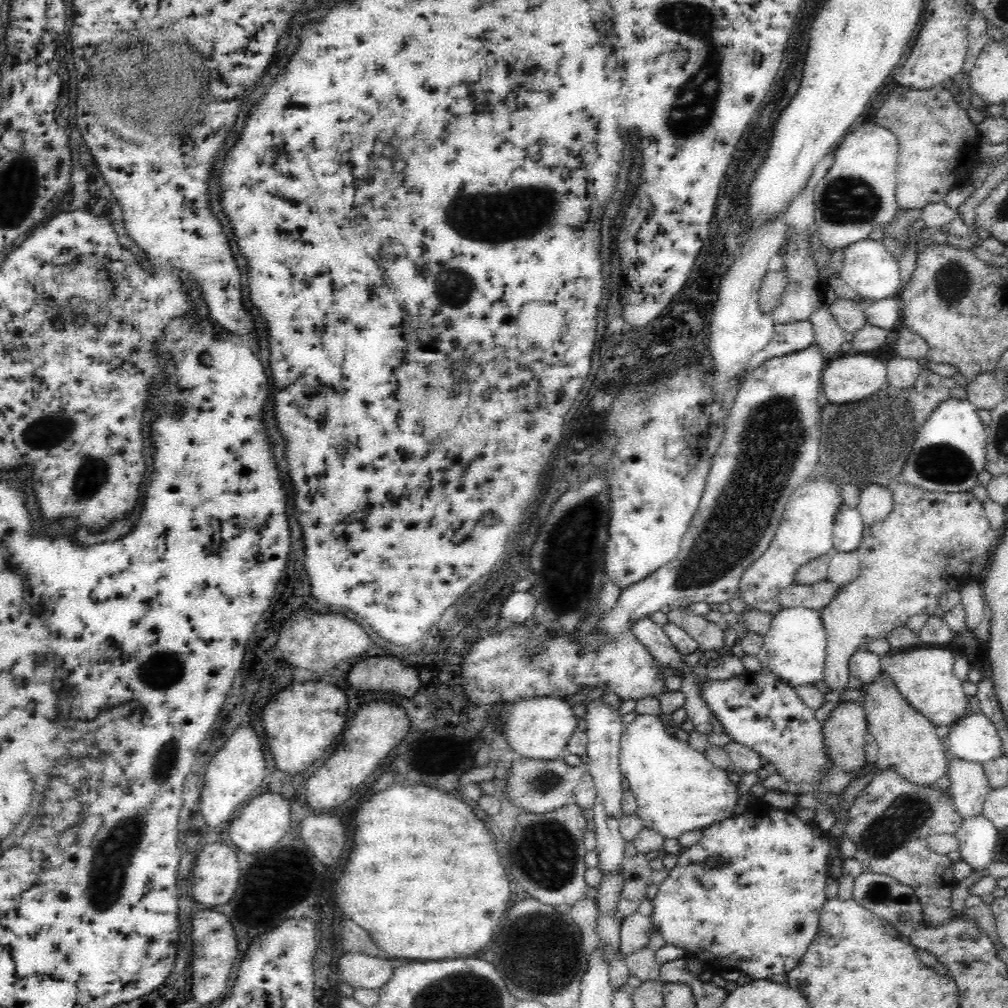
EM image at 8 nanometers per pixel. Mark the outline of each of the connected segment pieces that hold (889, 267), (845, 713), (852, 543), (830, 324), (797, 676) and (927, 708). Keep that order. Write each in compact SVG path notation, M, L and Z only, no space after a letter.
M861 240L844 249L841 279L855 290L864 303L898 296L902 281L898 254L889 252L880 240Z
M840 703L822 723L827 757L834 770L852 772L862 769L866 765L864 748L868 733L862 704Z
M844 503L836 510L834 516L833 546L837 552L855 552L863 541L862 530L865 524L856 508Z
M823 305L815 310L810 315L809 321L813 324L815 344L819 346L821 353L829 359L839 356L840 344L845 340L845 332L834 320L829 307Z
M808 607L780 609L763 635L762 648L756 653L762 672L770 673L791 687L820 685L822 682L827 649L825 631L820 611Z
M928 646L896 654L884 660L881 668L892 677L894 685L906 701L935 726L952 726L956 720L970 713L969 700L962 690L962 681L953 671L954 654L949 649Z

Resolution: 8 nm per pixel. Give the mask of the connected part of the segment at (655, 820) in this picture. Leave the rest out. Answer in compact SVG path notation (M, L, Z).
M636 715L631 723L624 726L620 741L619 767L622 776L626 778L626 780L628 780L630 791L632 791L632 793L634 793L634 796L636 797L637 809L635 813L640 817L640 820L643 822L643 826L655 830L658 834L664 836L664 838L678 838L681 834L684 834L685 832L692 830L704 830L705 828L708 828L708 826L712 826L712 824L730 817L733 814L733 810L735 809L739 796L736 790L737 786L733 784L732 781L730 781L726 769L721 769L714 766L706 758L705 753L698 752L698 750L690 747L688 743L677 739L676 736L671 736L670 734L666 733L666 730L664 728L665 726L662 724L660 715Z

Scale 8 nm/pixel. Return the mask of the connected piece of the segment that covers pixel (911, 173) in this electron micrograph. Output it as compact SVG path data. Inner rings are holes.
M899 86L878 108L874 122L898 136L895 195L899 208L907 211L942 201L952 188L968 180L970 166L966 158L982 138L967 110L943 86L923 89Z

